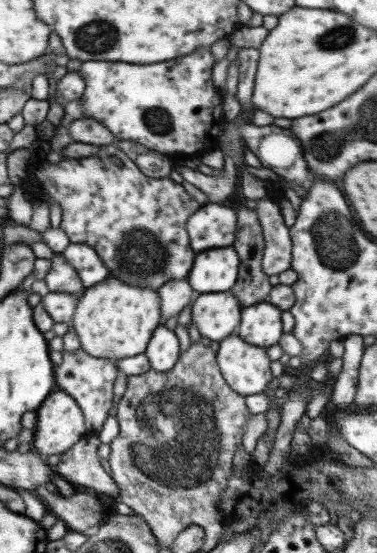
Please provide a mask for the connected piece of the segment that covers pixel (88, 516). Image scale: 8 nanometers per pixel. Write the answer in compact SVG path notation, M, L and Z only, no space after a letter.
M44 486L36 492L39 500L48 508L49 512L61 519L67 528L85 534L84 531L96 525L101 519L101 507L98 498L88 494L76 492L50 493Z

